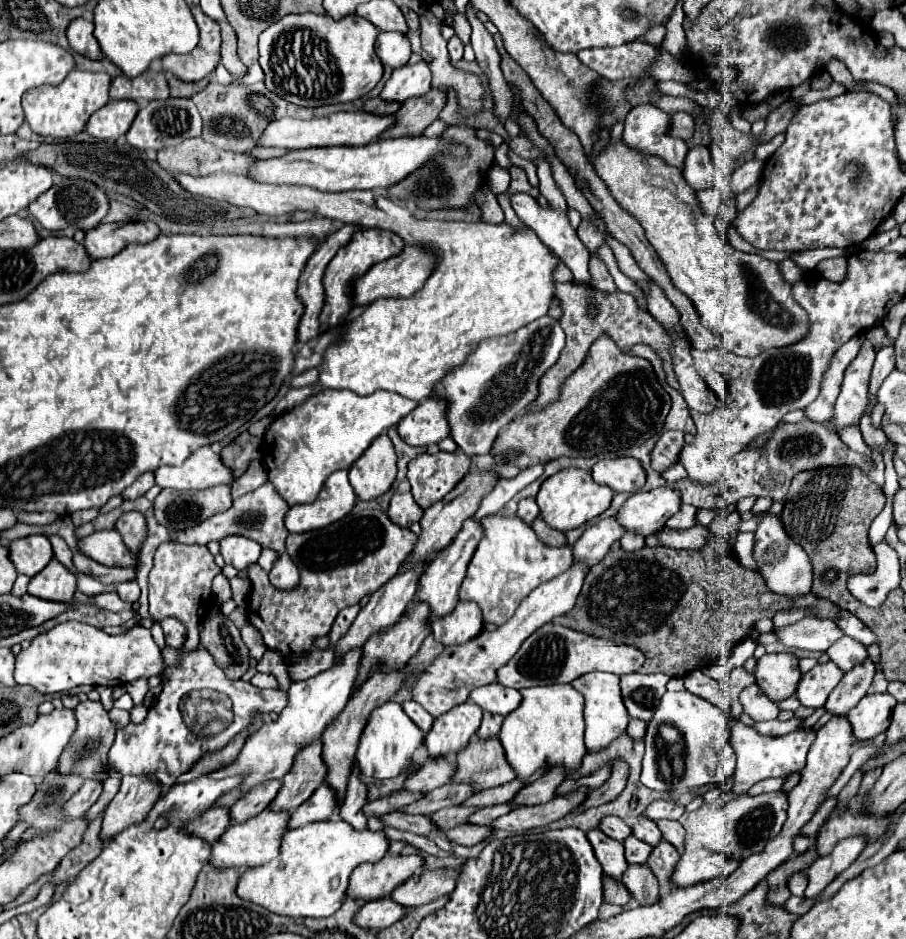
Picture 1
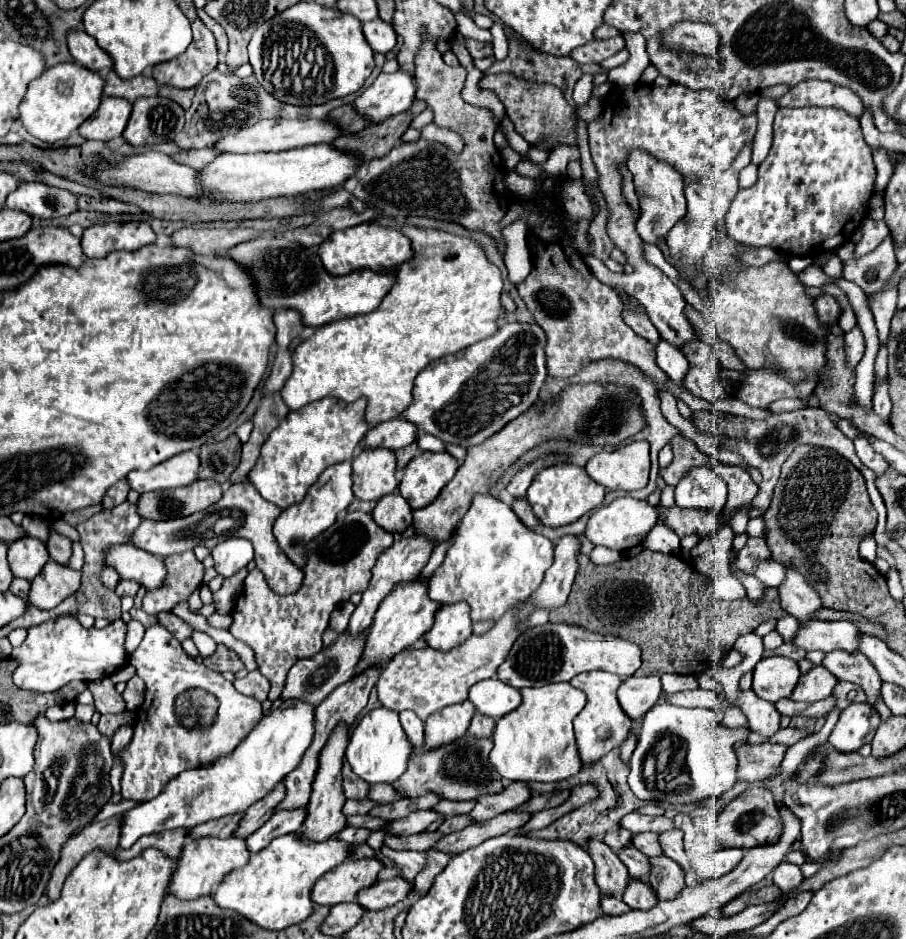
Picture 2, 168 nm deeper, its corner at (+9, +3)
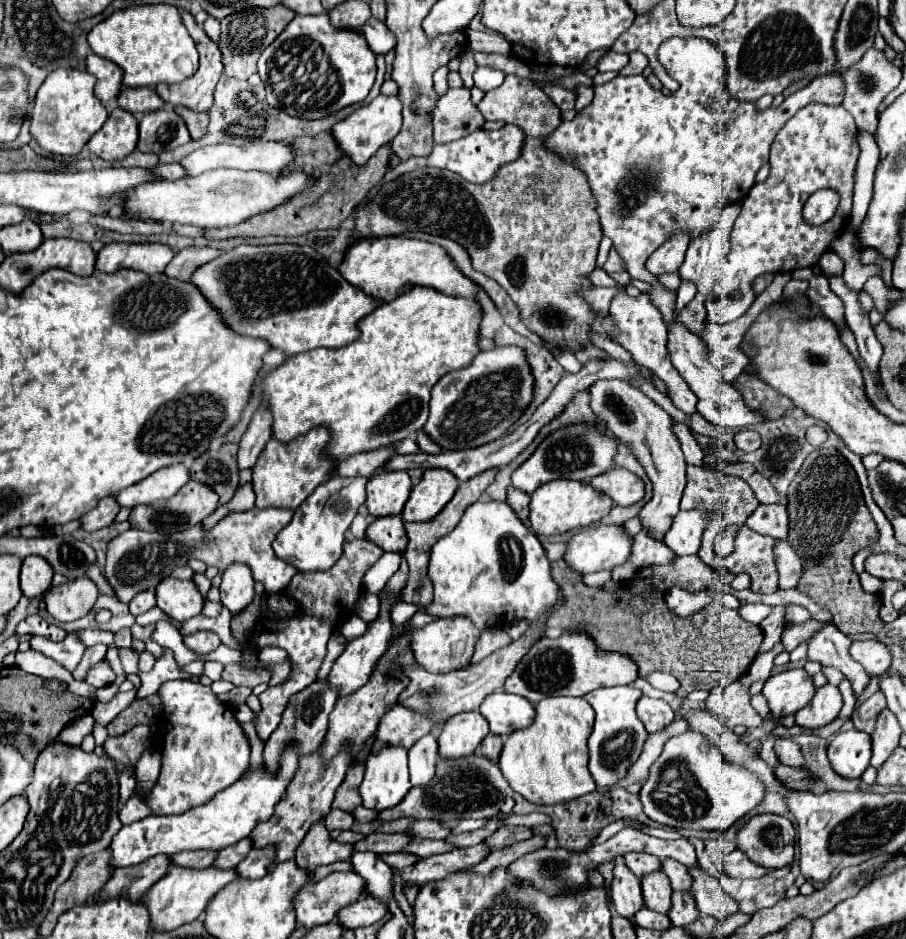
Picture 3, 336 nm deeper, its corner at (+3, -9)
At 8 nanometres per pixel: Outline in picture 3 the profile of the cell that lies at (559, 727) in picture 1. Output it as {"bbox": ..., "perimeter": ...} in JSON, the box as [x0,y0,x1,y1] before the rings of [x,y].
{"bbox":[499,696,595,804],"perimeter":[[[551,696],[535,704],[533,724],[515,730],[503,744],[499,768],[509,786],[535,804],[559,804],[593,792],[595,782],[587,768],[587,738],[593,718],[595,712],[583,698]]]}

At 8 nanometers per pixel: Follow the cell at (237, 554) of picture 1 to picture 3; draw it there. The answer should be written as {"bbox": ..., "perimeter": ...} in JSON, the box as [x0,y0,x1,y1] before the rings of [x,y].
{"bbox":[221,562,253,614],"perimeter":[[[233,562],[221,574],[221,604],[233,614],[241,612],[253,600],[253,574],[247,564]]]}

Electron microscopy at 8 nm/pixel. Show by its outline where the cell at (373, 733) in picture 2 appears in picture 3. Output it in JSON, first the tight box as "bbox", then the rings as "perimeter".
{"bbox":[359,746,409,808],"perimeter":[[[383,746],[365,758],[365,778],[359,788],[365,808],[393,808],[403,800],[409,788],[405,748]]]}

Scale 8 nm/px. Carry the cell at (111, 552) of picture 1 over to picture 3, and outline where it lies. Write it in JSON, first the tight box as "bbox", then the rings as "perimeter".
{"bbox":[155,576,203,622],"perimeter":[[[171,576],[163,578],[155,586],[155,596],[157,596],[157,606],[173,620],[179,620],[179,622],[185,622],[191,616],[201,614],[201,608],[203,608],[203,598],[195,582],[177,580]]]}

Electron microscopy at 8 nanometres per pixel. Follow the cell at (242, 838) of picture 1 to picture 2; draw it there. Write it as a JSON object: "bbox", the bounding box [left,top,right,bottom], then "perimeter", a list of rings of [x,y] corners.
{"bbox":[167,836,249,900],"perimeter":[[[229,836],[225,840],[219,838],[201,838],[201,840],[185,840],[183,852],[177,860],[177,868],[171,874],[171,884],[167,892],[181,900],[195,900],[199,896],[209,896],[217,888],[217,884],[233,870],[243,868],[249,862],[249,850],[243,838]]]}

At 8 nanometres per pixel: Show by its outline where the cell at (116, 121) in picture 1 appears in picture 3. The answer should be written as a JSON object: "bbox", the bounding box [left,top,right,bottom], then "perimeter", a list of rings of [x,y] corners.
{"bbox":[87,108,137,160],"perimeter":[[[115,108],[103,128],[91,136],[87,148],[103,160],[121,160],[135,150],[137,118],[121,108]]]}

